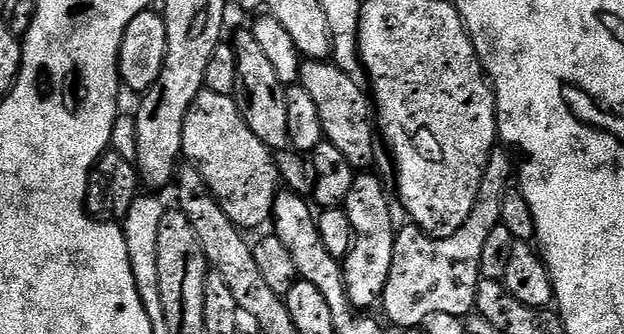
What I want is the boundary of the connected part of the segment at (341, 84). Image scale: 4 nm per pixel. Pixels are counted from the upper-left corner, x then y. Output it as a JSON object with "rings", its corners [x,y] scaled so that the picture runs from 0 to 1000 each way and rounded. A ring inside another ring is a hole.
{"rings":[[[487,180],[481,189],[478,251],[490,263],[490,275],[497,275],[497,290],[510,323],[510,347],[516,359],[522,422],[535,431],[535,443],[542,443],[542,455],[554,467],[554,479],[564,500],[595,500],[590,494],[603,461],[606,413],[599,398],[599,341],[593,326],[593,299],[579,249],[567,243],[554,216],[548,216],[530,180],[521,180],[521,186]],[[596,389],[599,404],[596,404]]]}

